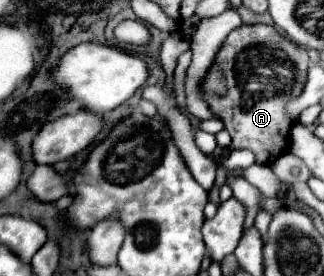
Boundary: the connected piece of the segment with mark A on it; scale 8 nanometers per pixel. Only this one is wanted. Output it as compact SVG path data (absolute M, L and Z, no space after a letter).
M252 25L248 29L234 29L222 47L216 53L216 61L222 65L226 73L226 83L228 83L228 93L226 97L210 97L204 95L210 111L224 121L224 129L230 133L232 143L230 151L234 149L250 149L256 155L258 165L272 165L288 145L290 129L292 129L292 119L286 113L286 103L294 97L298 97L304 89L306 83L306 73L308 73L308 51L300 45L294 45L286 37L282 37L274 27L270 25Z

